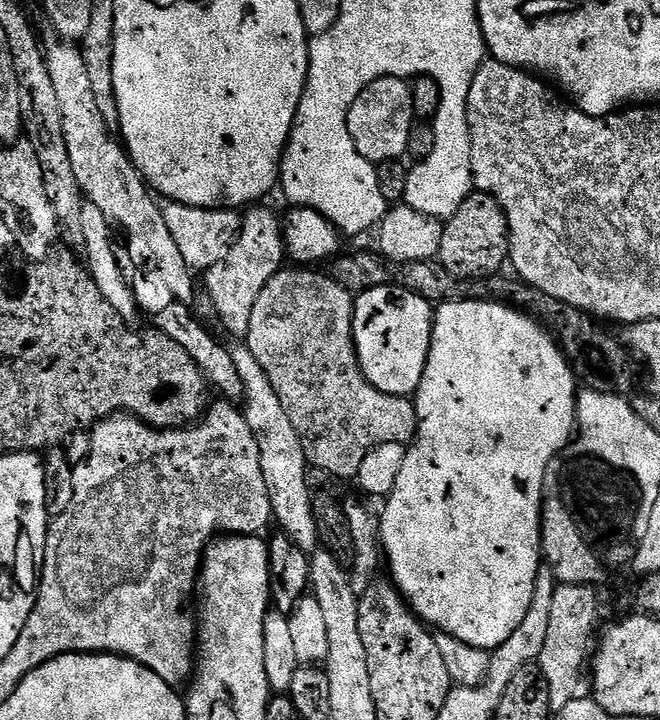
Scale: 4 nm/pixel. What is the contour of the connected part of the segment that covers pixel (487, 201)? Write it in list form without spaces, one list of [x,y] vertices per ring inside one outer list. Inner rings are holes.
[[[473,191],[444,224],[438,257],[439,267],[445,268],[457,280],[483,280],[497,275],[508,259],[508,223],[502,206],[498,206],[498,202],[490,194]]]

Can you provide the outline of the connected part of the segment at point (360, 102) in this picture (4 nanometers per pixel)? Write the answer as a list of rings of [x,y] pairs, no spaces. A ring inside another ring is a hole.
[[[383,76],[370,82],[370,86],[354,98],[354,106],[350,106],[348,115],[348,133],[350,138],[354,138],[358,154],[378,165],[387,160],[400,160],[407,153],[413,123],[411,83],[393,76]]]

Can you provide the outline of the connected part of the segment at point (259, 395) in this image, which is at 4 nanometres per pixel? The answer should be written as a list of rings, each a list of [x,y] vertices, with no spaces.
[[[246,346],[233,347],[231,353],[234,365],[238,368],[238,377],[242,378],[245,394],[242,411],[250,430],[254,434],[254,442],[258,442],[258,454],[262,458],[262,478],[266,478],[266,490],[270,494],[270,506],[275,523],[280,523],[279,531],[289,536],[303,552],[309,554],[317,551],[318,537],[316,523],[312,513],[313,489],[308,489],[308,472],[310,465],[302,450],[302,438],[294,426],[290,426],[290,418],[286,418],[286,410],[282,410],[282,402],[278,402],[278,394],[270,386],[262,366],[258,366],[258,358],[250,354]]]

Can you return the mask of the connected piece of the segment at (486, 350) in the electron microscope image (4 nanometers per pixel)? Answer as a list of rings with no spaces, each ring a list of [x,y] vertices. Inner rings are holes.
[[[455,300],[435,309],[432,341],[426,370],[420,389],[414,394],[416,406],[416,439],[407,445],[406,462],[398,473],[394,490],[383,501],[384,513],[379,513],[380,543],[386,564],[392,567],[390,579],[400,589],[409,608],[437,633],[453,636],[475,648],[494,650],[522,626],[522,618],[530,610],[536,579],[542,570],[540,551],[540,514],[545,501],[542,482],[550,460],[561,455],[568,443],[573,443],[578,428],[578,381],[572,375],[572,365],[561,352],[551,332],[531,316],[498,304],[495,300]]]

